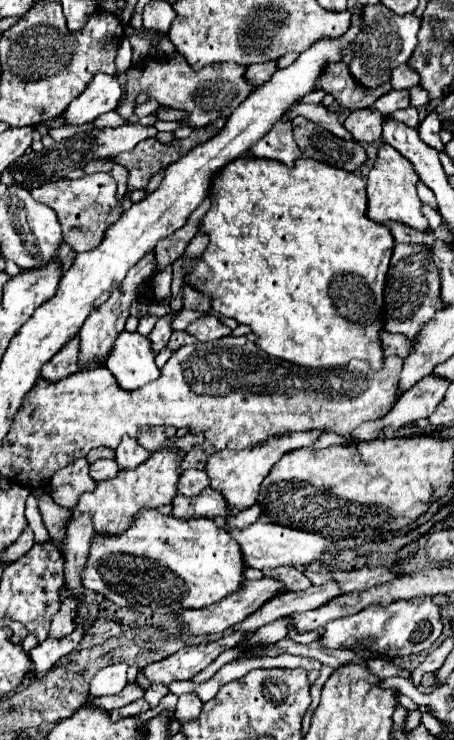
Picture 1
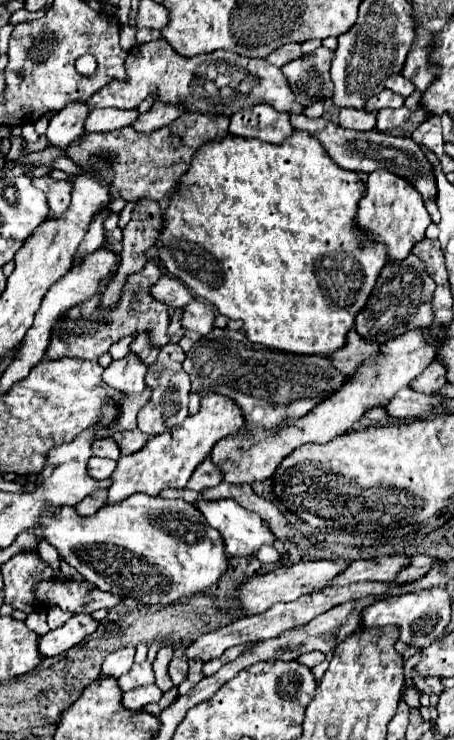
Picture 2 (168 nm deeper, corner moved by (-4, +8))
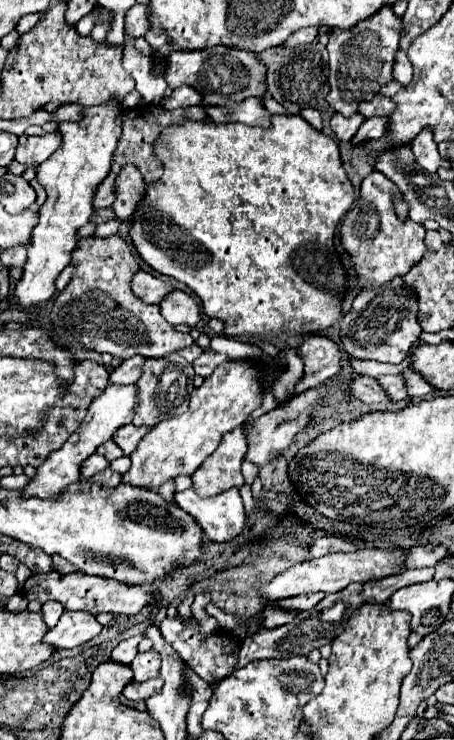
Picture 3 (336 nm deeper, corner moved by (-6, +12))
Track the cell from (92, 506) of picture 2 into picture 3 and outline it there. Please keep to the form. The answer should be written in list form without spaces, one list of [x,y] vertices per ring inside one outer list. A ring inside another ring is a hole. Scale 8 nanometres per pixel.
[[[106,468],[104,472],[100,472],[100,474],[96,474],[96,476],[92,476],[90,478],[90,482],[92,484],[100,484],[100,486],[104,486],[104,488],[114,488],[114,486],[118,486],[120,484],[120,474],[118,472],[114,472],[114,470],[110,470],[110,468]]]

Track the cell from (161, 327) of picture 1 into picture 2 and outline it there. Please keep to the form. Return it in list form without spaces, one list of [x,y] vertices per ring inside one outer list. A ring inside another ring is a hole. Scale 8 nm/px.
[[[138,334],[134,340],[132,340],[132,344],[130,344],[130,352],[134,352],[134,356],[138,356],[146,366],[150,366],[156,358],[158,358],[158,348],[152,348],[150,344],[148,344],[148,336],[144,336],[144,334]]]

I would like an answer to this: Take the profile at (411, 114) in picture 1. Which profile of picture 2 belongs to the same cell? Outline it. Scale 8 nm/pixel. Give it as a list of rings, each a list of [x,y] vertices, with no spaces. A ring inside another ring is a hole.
[[[400,106],[396,110],[378,110],[376,112],[376,130],[378,132],[388,132],[400,124],[404,124],[410,118],[410,110],[406,106]]]

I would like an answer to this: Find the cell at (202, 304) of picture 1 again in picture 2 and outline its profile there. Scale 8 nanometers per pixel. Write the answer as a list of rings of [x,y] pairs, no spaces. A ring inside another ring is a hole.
[[[166,274],[150,288],[150,292],[152,292],[154,300],[158,300],[170,308],[182,308],[190,300],[194,300],[190,290],[182,282],[178,282],[174,276],[166,276]]]

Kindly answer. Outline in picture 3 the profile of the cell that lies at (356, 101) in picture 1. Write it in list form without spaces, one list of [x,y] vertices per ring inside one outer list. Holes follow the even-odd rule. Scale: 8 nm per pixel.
[[[312,42],[308,46],[304,44],[296,48],[284,48],[284,46],[268,48],[268,52],[260,54],[260,60],[268,64],[268,92],[282,106],[286,106],[290,114],[298,114],[302,108],[324,106],[324,98],[330,92],[330,84],[328,84],[328,54],[320,42]]]

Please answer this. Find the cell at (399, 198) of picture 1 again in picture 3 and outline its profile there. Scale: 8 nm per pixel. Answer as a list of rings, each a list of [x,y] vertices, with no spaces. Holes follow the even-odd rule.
[[[374,170],[364,178],[356,204],[340,224],[342,246],[350,252],[350,258],[356,266],[356,276],[360,278],[356,288],[384,284],[398,274],[404,276],[408,268],[416,264],[416,260],[420,260],[420,254],[426,252],[424,224],[414,222],[410,218],[402,220],[396,214],[394,200],[400,198],[402,198],[400,188],[392,180],[388,180],[382,172]]]

